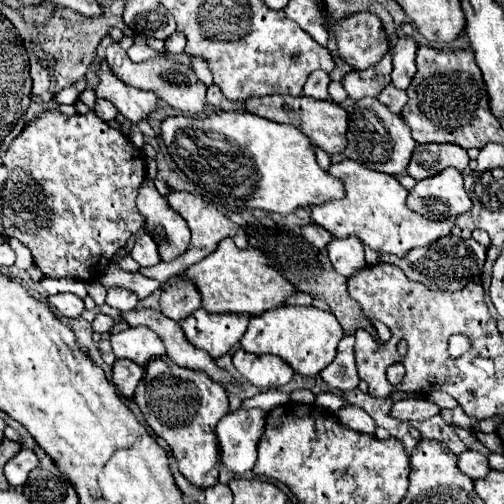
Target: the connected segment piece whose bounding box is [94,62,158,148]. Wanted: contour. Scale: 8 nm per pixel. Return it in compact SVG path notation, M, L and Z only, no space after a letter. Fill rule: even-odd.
M102 62L102 70L98 72L100 84L94 88L96 96L100 98L104 94L106 100L110 100L120 114L124 114L126 120L132 123L129 133L130 141L137 148L144 146L144 137L137 128L138 120L146 120L150 112L158 106L158 96L153 92L144 92L138 88L130 88L124 82L116 80L112 72L108 72L108 64ZM112 96L112 98L110 98Z

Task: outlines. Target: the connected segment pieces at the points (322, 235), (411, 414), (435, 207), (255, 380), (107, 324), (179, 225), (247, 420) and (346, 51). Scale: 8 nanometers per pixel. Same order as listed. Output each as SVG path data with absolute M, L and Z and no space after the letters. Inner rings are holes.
M308 224L308 226L302 226L300 234L310 242L314 244L316 248L326 248L326 244L332 240L332 234L328 234L324 228L320 228L318 224Z
M426 398L400 400L392 408L392 416L400 420L426 420L436 414L440 414L440 406L434 402L428 402Z
M450 166L436 176L420 180L410 190L406 204L428 220L446 220L456 214L466 214L472 200L464 190L462 172Z
M240 348L232 362L246 380L260 388L280 388L294 376L294 370L280 356L260 356Z
M98 314L96 320L92 322L92 330L98 332L98 334L108 334L112 328L114 328L112 318L110 316L104 316L104 314Z
M152 180L140 184L136 198L138 210L146 218L146 232L156 240L160 258L164 262L174 260L190 244L190 228L186 220L174 212L164 196L156 190Z
M262 408L228 412L216 428L222 464L234 474L244 474L256 464L256 446L264 432L268 412Z
M358 12L334 26L338 40L338 54L356 70L366 70L370 64L380 62L390 50L382 22L372 12Z

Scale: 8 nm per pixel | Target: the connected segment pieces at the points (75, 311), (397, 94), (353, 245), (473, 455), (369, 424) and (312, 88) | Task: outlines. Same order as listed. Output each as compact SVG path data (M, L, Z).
M56 294L50 296L50 304L64 316L78 318L84 312L84 302L74 294Z
M390 84L390 86L386 86L386 88L380 92L378 100L380 100L390 112L400 114L402 108L406 106L406 102L408 102L408 96L406 96L404 90L398 90L398 88L394 88L394 86Z
M356 236L334 238L328 244L328 256L336 272L340 272L346 278L352 278L358 270L368 266L364 260L364 246L360 244L360 240L356 240Z
M466 450L458 456L458 468L470 476L472 480L478 480L478 478L484 478L490 470L490 464L488 464L488 458L482 456L480 452L474 452L474 450Z
M344 406L342 410L336 412L340 416L340 424L348 424L348 428L364 432L364 434L374 434L376 424L374 420L360 408L360 406Z
M316 70L312 72L312 76L306 80L304 86L304 96L316 98L316 100L332 100L328 94L328 84L330 84L330 76L324 70Z

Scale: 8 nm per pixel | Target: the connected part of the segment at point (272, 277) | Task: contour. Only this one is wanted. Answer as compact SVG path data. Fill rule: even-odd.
M224 238L210 256L188 266L178 276L172 276L166 280L166 284L174 284L176 278L190 280L198 288L202 294L202 308L206 312L248 312L250 316L258 316L270 308L282 306L286 298L296 292L292 284L288 284L280 272L276 272L276 268L266 264L266 258L256 252L256 248L240 250L230 238Z

